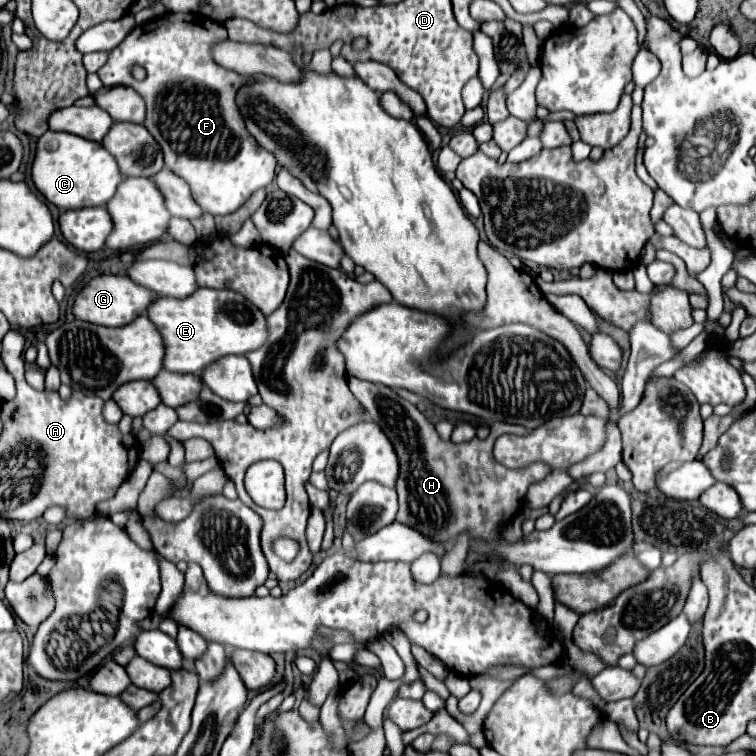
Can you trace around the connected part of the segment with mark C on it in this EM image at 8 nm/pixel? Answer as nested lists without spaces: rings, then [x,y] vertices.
[[[50,130],[38,138],[32,162],[32,182],[50,204],[64,210],[104,206],[114,196],[120,180],[122,176],[116,160],[102,144]]]

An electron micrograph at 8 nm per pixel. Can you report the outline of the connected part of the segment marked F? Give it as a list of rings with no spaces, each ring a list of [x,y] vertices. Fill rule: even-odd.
[[[166,12],[162,18],[136,26],[98,70],[104,86],[130,86],[142,96],[146,102],[144,126],[160,144],[164,166],[188,182],[196,204],[212,216],[238,210],[252,192],[270,186],[278,164],[276,156],[260,148],[248,134],[236,104],[238,90],[250,80],[222,68],[212,58],[212,48],[222,38],[228,38],[224,24],[208,16]],[[134,66],[146,70],[142,82],[132,78]],[[234,142],[240,142],[236,156]]]

